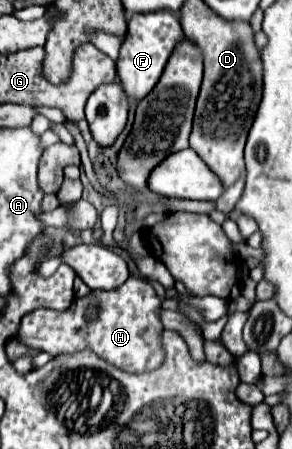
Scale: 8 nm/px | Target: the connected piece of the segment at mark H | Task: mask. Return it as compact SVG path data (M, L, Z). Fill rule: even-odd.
M129 277L117 289L111 289L111 291L97 289L85 295L85 299L73 299L71 307L65 311L35 309L23 315L23 325L17 337L29 349L45 351L51 357L57 357L63 353L75 353L75 351L83 351L85 347L91 347L101 359L113 363L115 367L123 371L145 373L145 371L157 369L165 359L165 353L161 347L163 325L159 321L159 313L161 313L161 299L157 297L151 283L147 279ZM93 301L101 303L101 313L95 321L87 323L83 317L83 311Z

